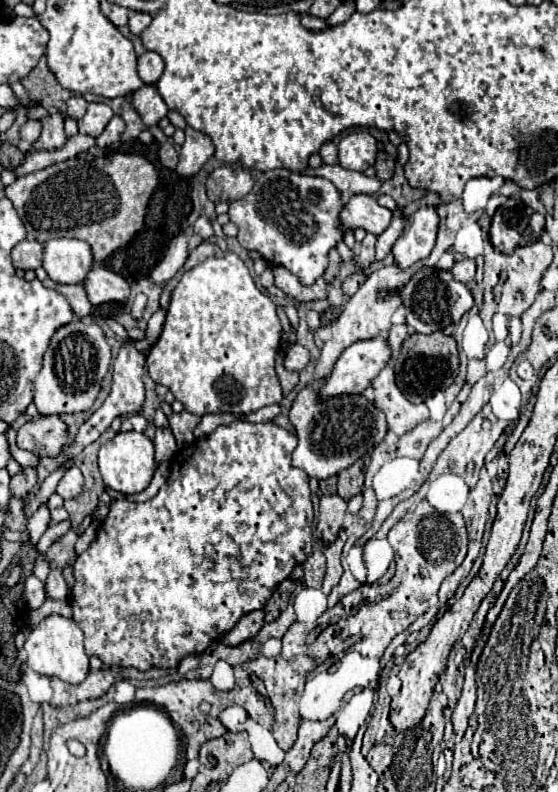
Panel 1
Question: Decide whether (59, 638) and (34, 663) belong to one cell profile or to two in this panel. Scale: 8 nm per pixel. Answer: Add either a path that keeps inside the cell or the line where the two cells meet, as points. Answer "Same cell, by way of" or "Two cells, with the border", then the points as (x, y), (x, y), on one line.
Same cell, by way of (44, 648)

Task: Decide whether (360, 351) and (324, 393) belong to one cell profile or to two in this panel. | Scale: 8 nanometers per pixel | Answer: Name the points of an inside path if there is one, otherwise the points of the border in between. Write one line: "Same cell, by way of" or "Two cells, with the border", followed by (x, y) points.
Same cell, by way of (354, 353)

